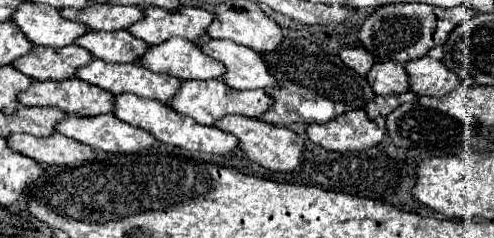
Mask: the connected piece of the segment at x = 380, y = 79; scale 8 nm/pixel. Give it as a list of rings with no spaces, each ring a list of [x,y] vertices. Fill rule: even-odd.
[[[379,62],[379,64],[375,64],[367,72],[365,80],[369,82],[369,86],[375,94],[401,94],[401,92],[409,90],[407,72],[397,62]]]

